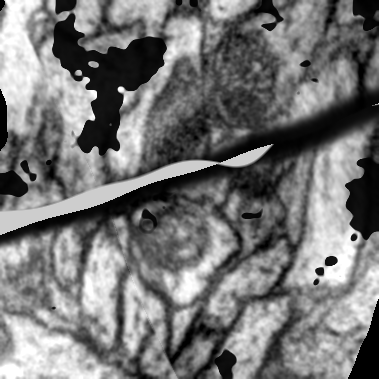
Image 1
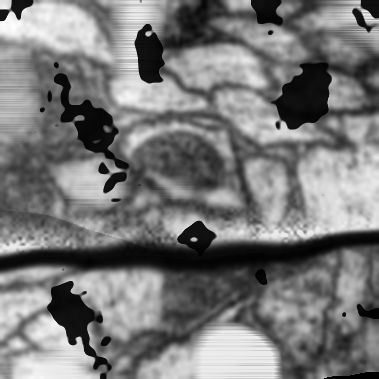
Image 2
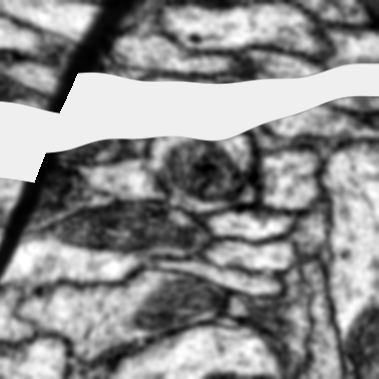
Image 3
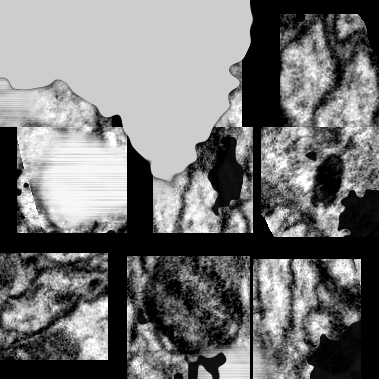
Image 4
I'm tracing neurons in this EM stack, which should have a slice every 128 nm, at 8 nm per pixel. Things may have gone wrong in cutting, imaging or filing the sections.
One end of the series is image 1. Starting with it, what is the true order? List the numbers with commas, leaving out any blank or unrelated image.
1, 3, 2, 4

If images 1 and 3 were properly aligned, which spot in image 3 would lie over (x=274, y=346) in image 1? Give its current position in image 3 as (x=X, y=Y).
(x=269, y=3)

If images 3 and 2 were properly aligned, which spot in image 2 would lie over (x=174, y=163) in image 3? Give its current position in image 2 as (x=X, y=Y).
(x=172, y=153)

